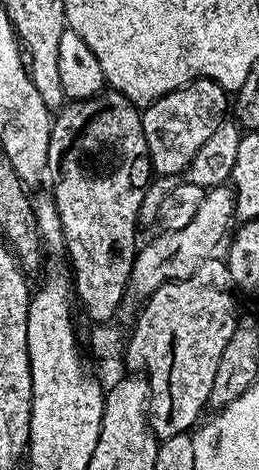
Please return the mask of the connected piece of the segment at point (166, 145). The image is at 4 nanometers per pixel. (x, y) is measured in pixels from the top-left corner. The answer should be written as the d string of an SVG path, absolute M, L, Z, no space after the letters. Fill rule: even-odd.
M196 78L179 90L168 92L164 97L151 102L141 111L141 115L153 173L158 176L181 175L196 156L196 152L200 152L204 140L208 140L212 132L216 132L227 114L227 91L207 78Z

